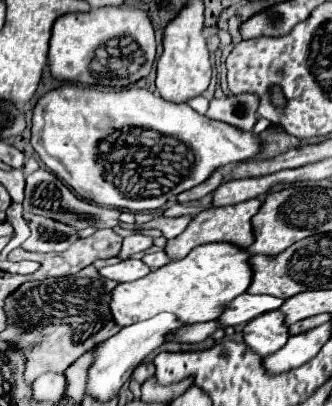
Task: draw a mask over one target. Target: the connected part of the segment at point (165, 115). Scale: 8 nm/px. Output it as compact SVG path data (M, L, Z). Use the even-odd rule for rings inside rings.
M65 83L41 97L33 109L31 145L67 187L81 199L121 211L159 211L167 201L229 163L255 157L263 141L255 131L243 131L193 111L187 103L171 103L135 85L121 91Z

